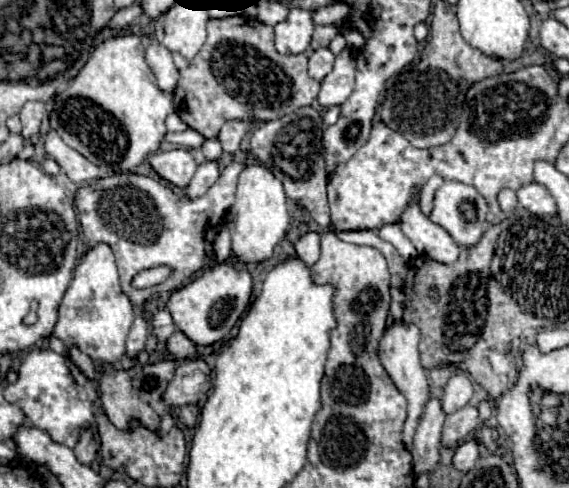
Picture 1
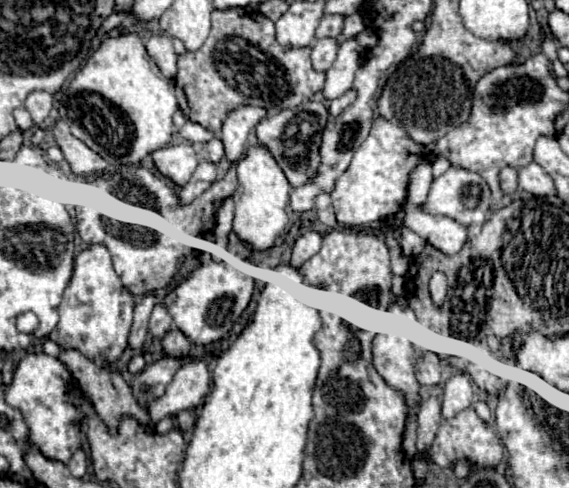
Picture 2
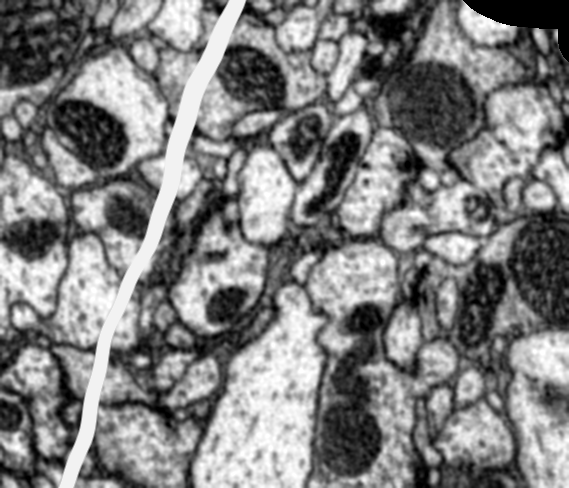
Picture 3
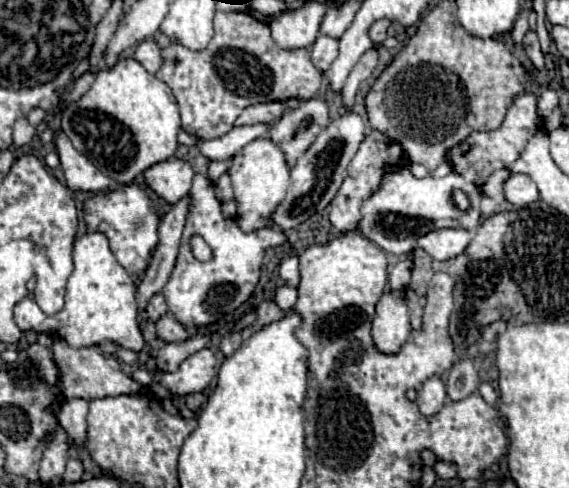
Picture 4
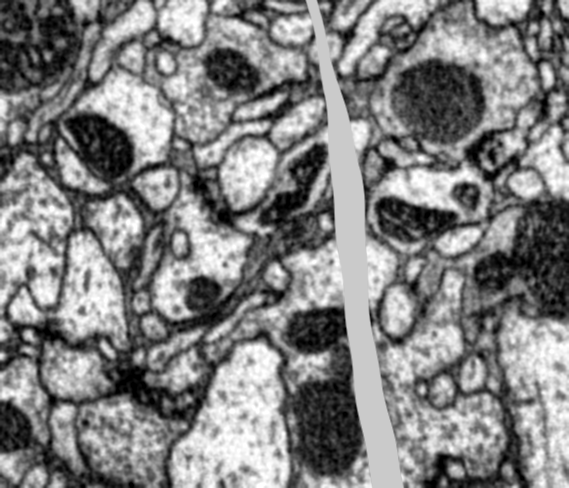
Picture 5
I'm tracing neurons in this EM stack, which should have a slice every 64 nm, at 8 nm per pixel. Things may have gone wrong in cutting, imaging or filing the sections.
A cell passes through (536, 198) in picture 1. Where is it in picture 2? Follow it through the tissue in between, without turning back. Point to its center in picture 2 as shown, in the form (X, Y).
(533, 178)

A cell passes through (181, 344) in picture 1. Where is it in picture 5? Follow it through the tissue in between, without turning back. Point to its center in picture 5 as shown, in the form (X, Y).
(152, 324)

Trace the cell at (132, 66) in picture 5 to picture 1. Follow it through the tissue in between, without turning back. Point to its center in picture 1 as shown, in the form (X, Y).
(161, 61)

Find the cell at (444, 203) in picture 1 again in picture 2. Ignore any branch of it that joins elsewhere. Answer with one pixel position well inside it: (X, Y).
(459, 193)

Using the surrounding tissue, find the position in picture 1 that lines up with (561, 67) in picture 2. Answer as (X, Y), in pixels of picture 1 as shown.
(556, 79)

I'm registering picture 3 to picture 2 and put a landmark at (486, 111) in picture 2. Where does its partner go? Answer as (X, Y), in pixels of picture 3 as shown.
(490, 127)

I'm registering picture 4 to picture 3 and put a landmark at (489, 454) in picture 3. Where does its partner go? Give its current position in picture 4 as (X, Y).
(481, 452)

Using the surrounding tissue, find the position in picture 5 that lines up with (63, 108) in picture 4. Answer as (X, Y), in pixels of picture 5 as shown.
(54, 109)

